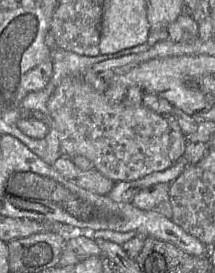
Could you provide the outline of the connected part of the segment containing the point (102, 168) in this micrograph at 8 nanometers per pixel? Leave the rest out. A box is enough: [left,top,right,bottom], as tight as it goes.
[47,76,173,181]

